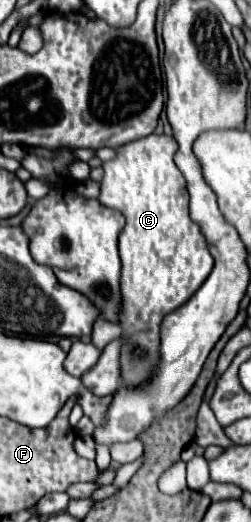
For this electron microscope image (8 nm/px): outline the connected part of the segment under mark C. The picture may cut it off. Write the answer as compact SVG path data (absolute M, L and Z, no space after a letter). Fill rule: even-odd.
M150 134L142 140L134 140L118 148L118 156L110 162L104 162L104 178L100 202L108 208L116 208L126 216L126 226L118 239L120 260L122 260L122 276L120 276L120 326L122 326L122 350L120 350L120 378L122 384L138 388L152 380L156 366L160 362L160 324L164 316L184 302L202 286L208 278L214 260L206 248L206 240L188 216L188 190L186 180L178 166L174 164L174 152L178 144L172 136Z

